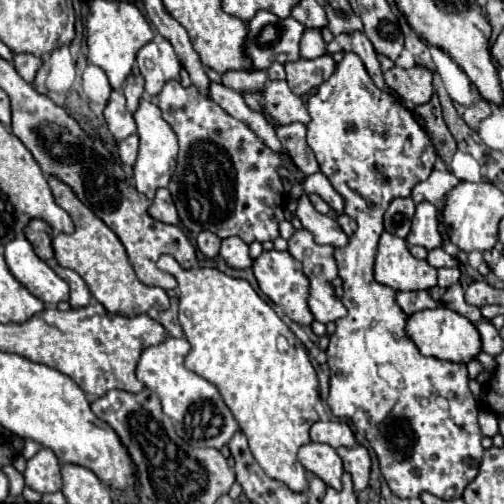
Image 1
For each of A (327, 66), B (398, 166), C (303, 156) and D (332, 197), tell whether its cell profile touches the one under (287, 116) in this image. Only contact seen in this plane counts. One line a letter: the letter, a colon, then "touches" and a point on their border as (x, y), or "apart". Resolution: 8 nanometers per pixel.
A: touches (291, 89)
B: touches (307, 111)
C: touches (292, 122)
D: apart

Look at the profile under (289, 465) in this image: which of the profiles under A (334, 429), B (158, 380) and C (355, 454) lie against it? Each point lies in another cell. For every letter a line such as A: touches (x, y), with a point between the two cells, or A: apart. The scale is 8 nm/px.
A: touches (310, 427)
B: touches (210, 382)
C: apart

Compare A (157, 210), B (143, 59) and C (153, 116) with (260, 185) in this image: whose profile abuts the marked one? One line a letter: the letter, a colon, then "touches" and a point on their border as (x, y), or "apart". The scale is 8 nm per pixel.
A: touches (174, 204)
B: touches (163, 86)
C: touches (173, 131)

